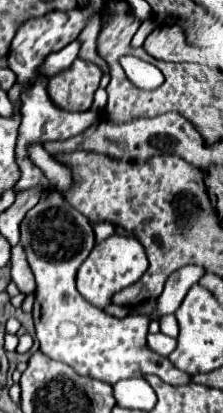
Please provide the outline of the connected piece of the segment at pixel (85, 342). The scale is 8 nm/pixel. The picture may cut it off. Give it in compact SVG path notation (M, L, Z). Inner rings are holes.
M45 190L41 200L27 212L21 222L21 244L37 280L35 302L41 308L41 316L35 320L35 328L39 350L45 356L65 362L81 376L97 378L109 384L145 374L155 374L171 386L183 386L191 382L191 376L177 370L165 356L147 350L145 332L149 322L157 320L157 312L163 312L165 316L173 314L181 306L189 286L199 282L199 278L205 274L203 266L189 264L175 270L167 278L163 294L155 300L155 310L151 314L145 316L131 312L125 318L113 318L101 308L89 304L75 288L77 270L93 250L95 236L89 222L85 222L85 216L77 214L77 210L73 210L73 206L69 206L69 202L65 202L57 190Z

